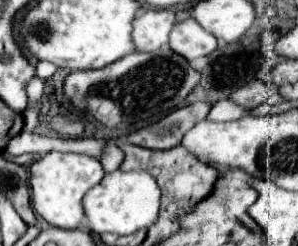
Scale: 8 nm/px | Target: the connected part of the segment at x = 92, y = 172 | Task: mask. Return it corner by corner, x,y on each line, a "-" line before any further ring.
50,151
44,157
36,159
30,165
30,191
32,191
32,209
38,213
46,223
62,229
76,229
80,227
84,219
82,209
82,195
94,187
104,177
104,169
98,159
88,155
76,155
76,153
60,153

